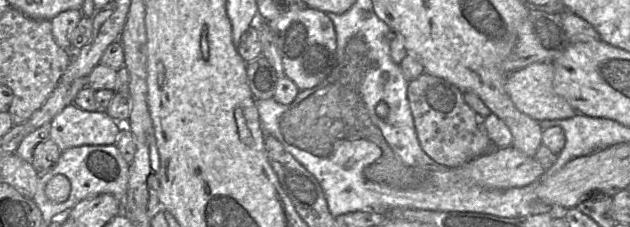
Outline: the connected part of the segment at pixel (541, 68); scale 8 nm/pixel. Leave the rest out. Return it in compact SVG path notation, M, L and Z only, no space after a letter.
M539 62L511 73L505 84L505 91L521 113L535 121L567 119L577 112L553 89L554 68L552 62Z

